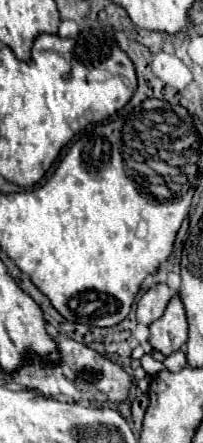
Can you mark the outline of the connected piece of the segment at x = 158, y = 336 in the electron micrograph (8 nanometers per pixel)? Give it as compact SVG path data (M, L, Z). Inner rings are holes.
M175 295L169 301L163 317L151 323L149 329L151 329L151 337L149 337L151 347L159 349L163 355L171 355L185 345L187 319L185 319L185 309L179 295Z

